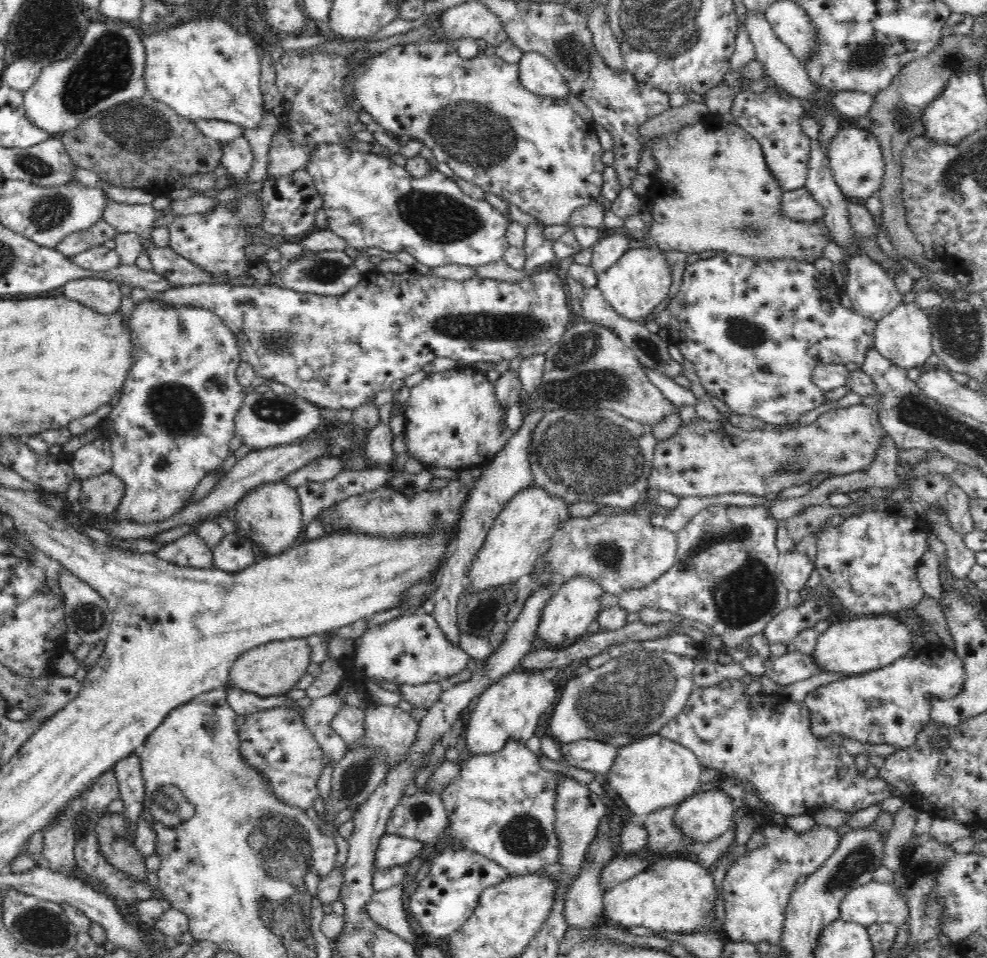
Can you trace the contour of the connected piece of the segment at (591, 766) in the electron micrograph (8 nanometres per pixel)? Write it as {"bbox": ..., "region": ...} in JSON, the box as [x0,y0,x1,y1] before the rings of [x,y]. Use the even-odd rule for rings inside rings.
{"bbox":[562,739,620,775],"region":[[[591,739],[578,740],[577,743],[562,743],[563,761],[574,768],[582,768],[605,775],[617,757],[620,747]]]}

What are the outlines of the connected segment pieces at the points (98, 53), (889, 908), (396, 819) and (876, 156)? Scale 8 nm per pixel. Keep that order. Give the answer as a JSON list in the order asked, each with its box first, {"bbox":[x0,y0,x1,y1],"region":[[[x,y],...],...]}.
[{"bbox":[23,19,147,137],"region":[[[105,19],[98,24],[90,24],[76,52],[68,60],[42,67],[36,82],[23,92],[26,117],[34,127],[58,137],[98,112],[143,97],[147,92],[145,60],[143,39],[140,39],[134,24]]]},{"bbox":[839,879,910,926],"region":[[[872,879],[868,884],[854,887],[842,899],[839,909],[839,918],[846,922],[857,922],[864,926],[883,922],[891,922],[899,926],[906,922],[910,926],[909,906],[892,882],[877,882]]]},{"bbox":[386,794,450,843],"region":[[[440,794],[402,796],[386,824],[386,833],[423,843],[450,842],[450,819]]]},{"bbox":[827,126,886,200],"region":[[[855,126],[840,128],[828,146],[827,158],[835,182],[846,198],[866,200],[880,190],[886,166],[879,141],[870,131]]]}]

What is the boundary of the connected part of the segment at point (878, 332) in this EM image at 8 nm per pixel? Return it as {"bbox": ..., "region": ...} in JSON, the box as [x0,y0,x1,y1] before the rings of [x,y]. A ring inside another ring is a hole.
{"bbox":[874,297,933,370],"region":[[[911,297],[906,298],[890,314],[883,316],[877,322],[874,331],[875,349],[900,368],[908,370],[922,366],[933,354],[930,325],[926,309],[922,310]]]}

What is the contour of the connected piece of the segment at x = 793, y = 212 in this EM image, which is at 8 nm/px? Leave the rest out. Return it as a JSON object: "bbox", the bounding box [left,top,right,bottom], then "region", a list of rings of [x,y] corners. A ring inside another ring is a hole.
{"bbox":[779,187,825,221],"region":[[[803,187],[796,191],[784,191],[779,213],[794,220],[815,221],[822,219],[825,212],[810,191]]]}

